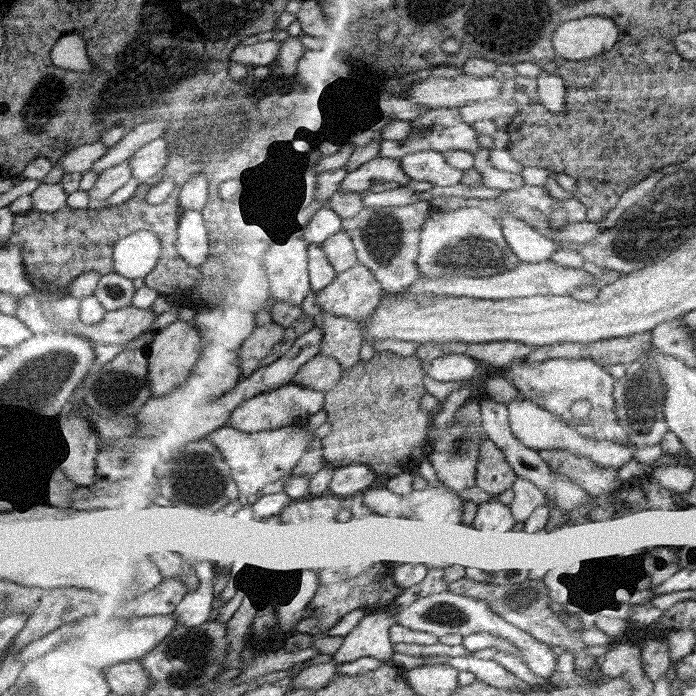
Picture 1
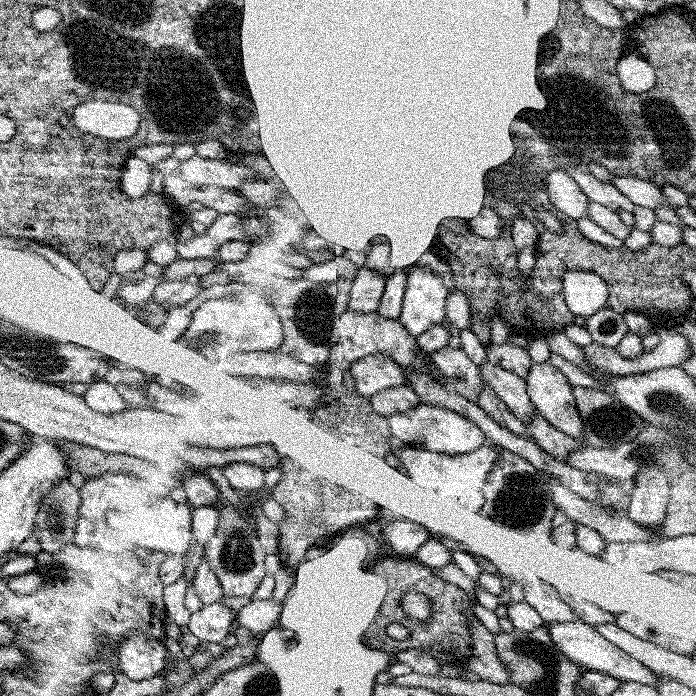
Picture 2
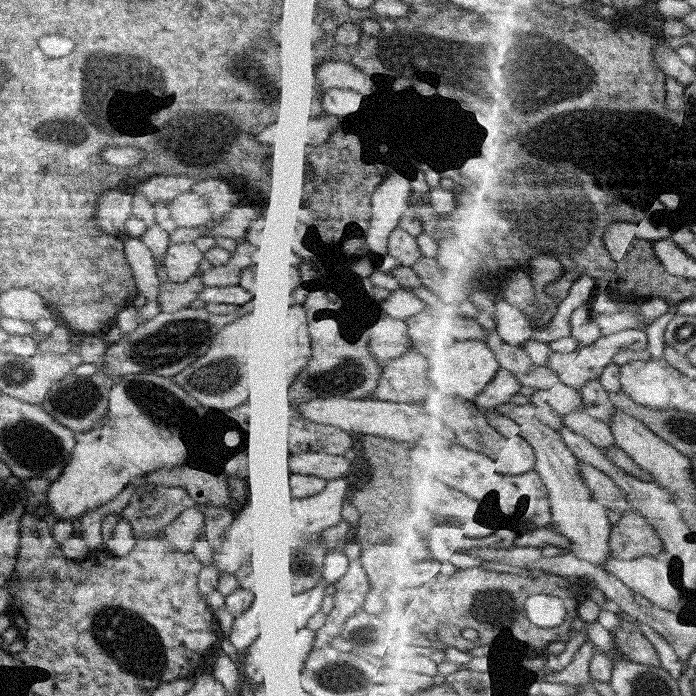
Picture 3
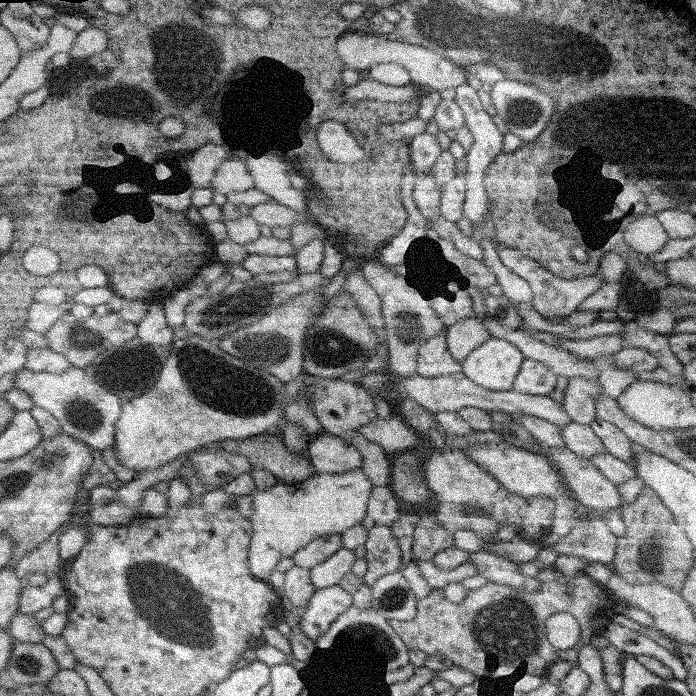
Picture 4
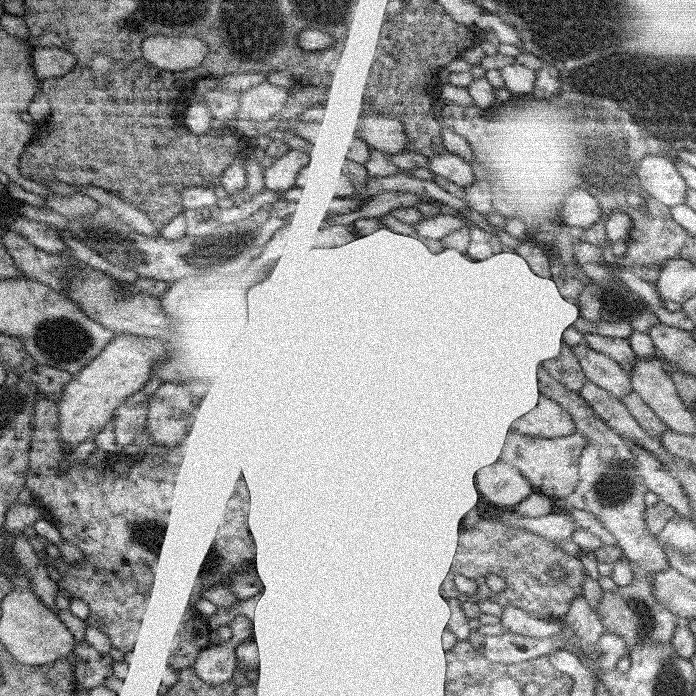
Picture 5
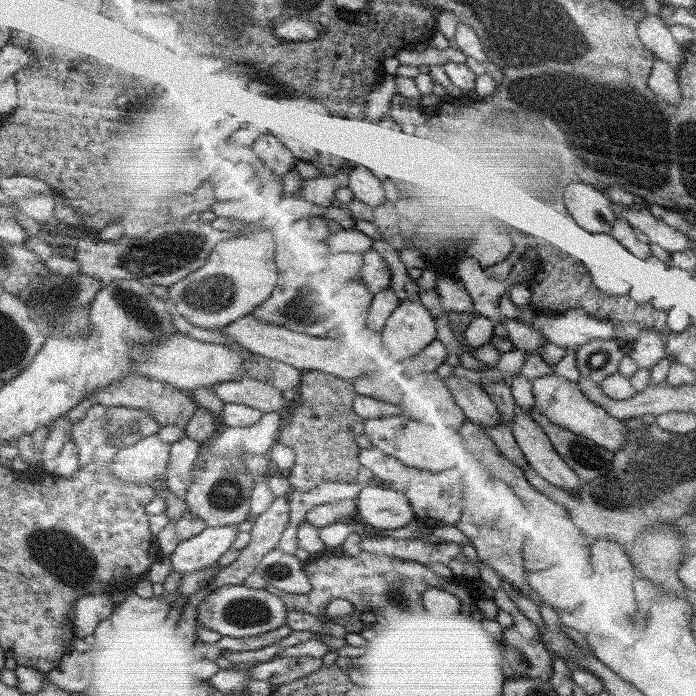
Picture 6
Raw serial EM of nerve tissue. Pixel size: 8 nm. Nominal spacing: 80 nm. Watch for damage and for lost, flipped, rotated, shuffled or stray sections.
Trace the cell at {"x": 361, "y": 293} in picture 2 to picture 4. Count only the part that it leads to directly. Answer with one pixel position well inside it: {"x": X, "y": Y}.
{"x": 434, "y": 360}

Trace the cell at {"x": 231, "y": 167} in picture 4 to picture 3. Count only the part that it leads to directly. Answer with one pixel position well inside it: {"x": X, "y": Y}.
{"x": 191, "y": 210}

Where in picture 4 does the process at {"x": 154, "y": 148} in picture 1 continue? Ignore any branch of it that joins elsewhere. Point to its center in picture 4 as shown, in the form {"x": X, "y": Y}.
{"x": 644, "y": 234}

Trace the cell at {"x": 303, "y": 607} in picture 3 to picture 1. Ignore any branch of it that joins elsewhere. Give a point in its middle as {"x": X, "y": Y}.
{"x": 493, "y": 519}

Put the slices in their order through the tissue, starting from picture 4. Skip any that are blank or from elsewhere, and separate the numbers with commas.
4, 3, 6, 5, 2, 1

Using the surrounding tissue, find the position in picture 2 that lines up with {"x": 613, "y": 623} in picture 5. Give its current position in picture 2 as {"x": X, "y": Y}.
{"x": 522, "y": 671}

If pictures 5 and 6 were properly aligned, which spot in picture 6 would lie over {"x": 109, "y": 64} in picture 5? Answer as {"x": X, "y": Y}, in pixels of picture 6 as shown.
{"x": 81, "y": 66}

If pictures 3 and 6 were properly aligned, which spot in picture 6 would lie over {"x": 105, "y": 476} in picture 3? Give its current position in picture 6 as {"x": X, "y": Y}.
{"x": 64, "y": 388}

